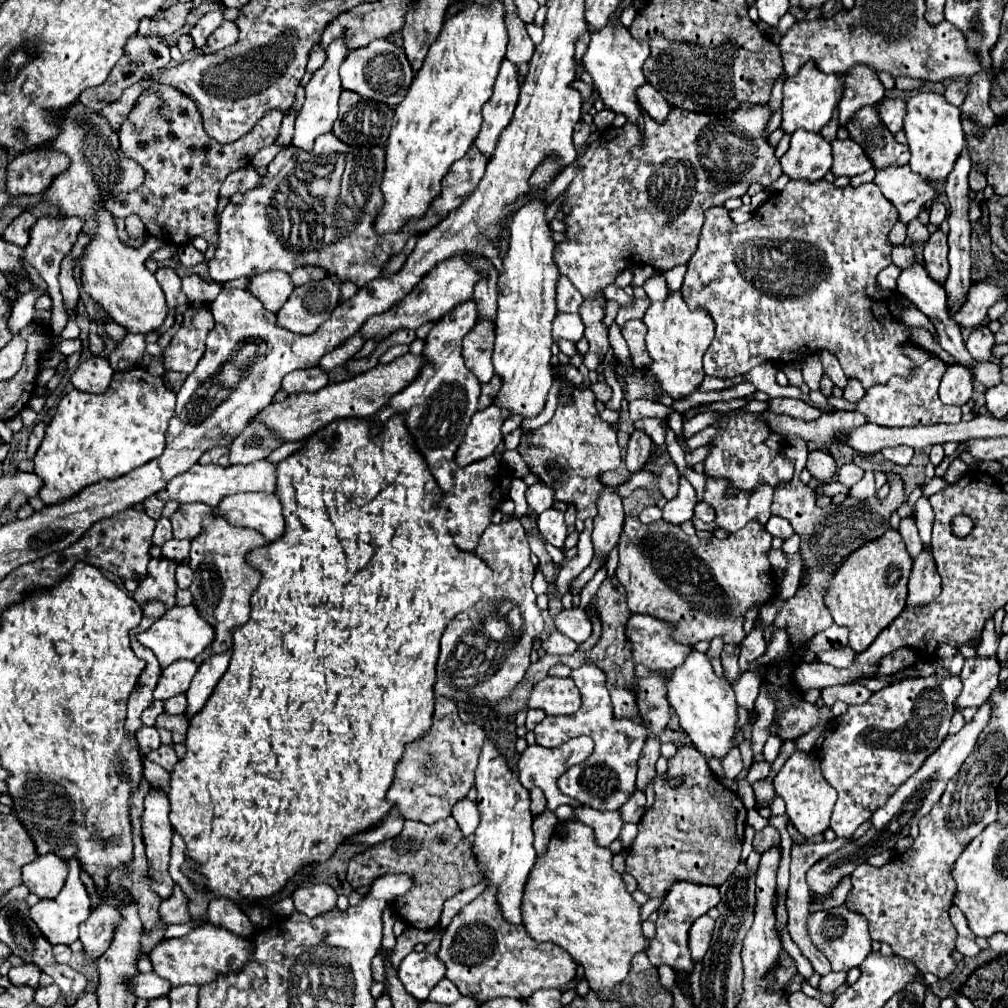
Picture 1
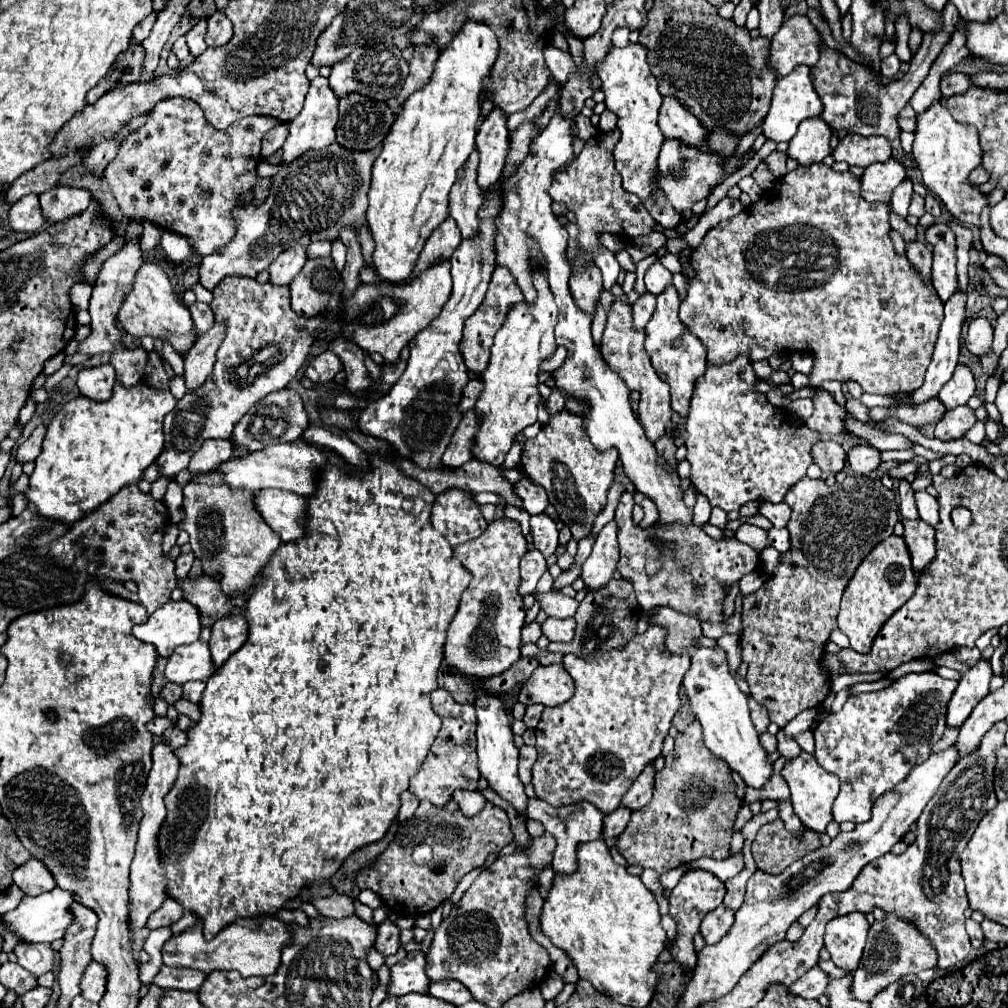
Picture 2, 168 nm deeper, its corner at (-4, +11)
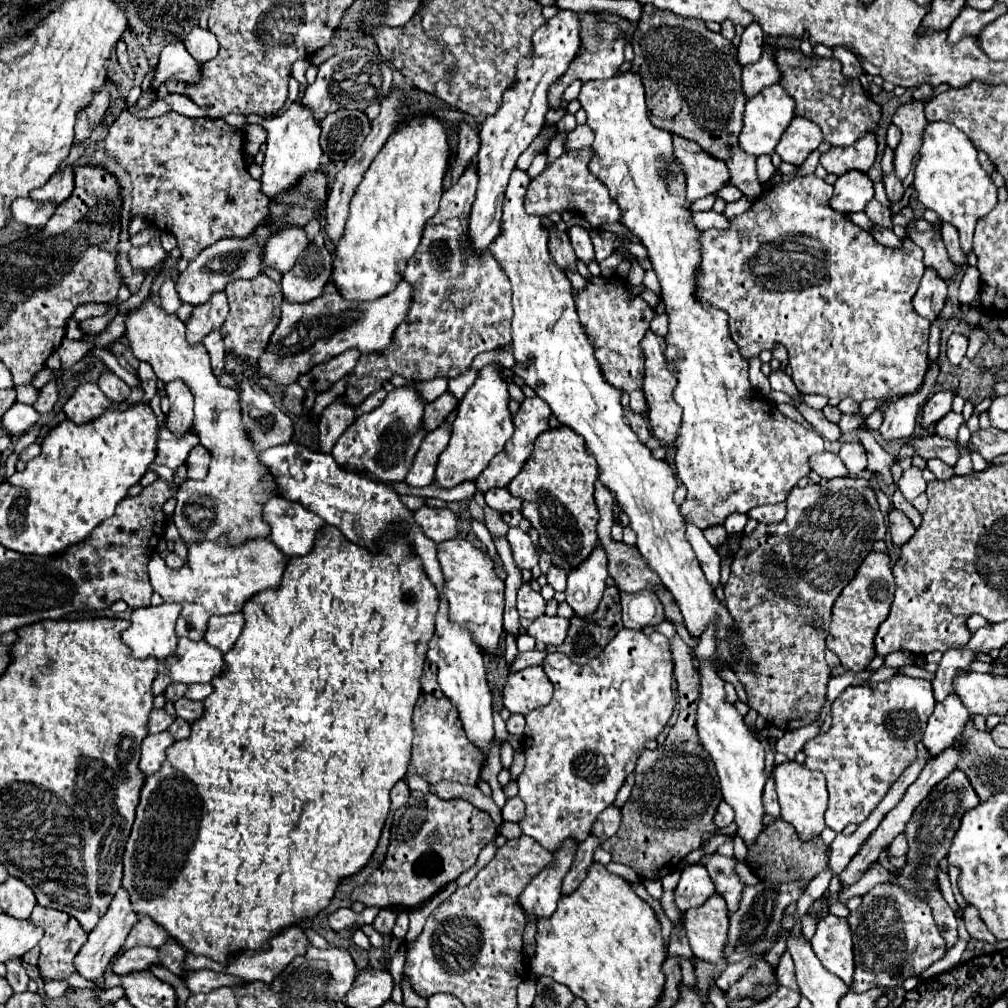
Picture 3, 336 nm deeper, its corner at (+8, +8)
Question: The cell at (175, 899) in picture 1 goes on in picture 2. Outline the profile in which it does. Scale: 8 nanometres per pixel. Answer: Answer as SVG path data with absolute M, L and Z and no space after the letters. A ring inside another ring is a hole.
M168 897L168 899L164 901L164 905L162 905L156 913L150 915L146 927L148 927L148 929L172 927L172 923L176 923L182 915L184 915L184 909L180 909L180 905Z

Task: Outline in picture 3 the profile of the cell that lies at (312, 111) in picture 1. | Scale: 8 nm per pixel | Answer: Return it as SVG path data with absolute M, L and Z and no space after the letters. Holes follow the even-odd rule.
M296 100L290 104L290 108L282 114L276 116L272 120L266 120L256 114L247 116L249 124L260 124L266 128L268 138L266 138L266 158L262 164L262 192L268 194L270 198L276 196L278 192L290 188L304 172L308 170L318 170L320 168L320 158L322 158L322 150L318 144L320 138L320 126L314 118L314 112L310 112L310 108L304 108L302 100Z

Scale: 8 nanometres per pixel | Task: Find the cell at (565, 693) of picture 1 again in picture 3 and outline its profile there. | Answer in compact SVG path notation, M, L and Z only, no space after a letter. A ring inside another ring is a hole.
M530 666L520 672L512 672L504 684L504 706L510 712L528 714L534 708L546 706L552 700L552 682L542 666Z

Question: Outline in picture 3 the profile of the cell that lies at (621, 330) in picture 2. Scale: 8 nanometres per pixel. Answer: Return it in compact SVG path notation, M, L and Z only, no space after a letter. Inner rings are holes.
M612 276L612 282L608 286L588 284L582 292L574 296L574 300L576 300L578 316L582 320L586 334L592 340L594 356L600 362L606 380L614 386L624 386L624 390L630 394L630 408L636 414L646 416L648 404L644 400L644 390L642 390L644 354L640 348L640 340L644 338L654 318L654 310L640 296L632 294L632 290L626 286L626 280L622 280L620 276Z

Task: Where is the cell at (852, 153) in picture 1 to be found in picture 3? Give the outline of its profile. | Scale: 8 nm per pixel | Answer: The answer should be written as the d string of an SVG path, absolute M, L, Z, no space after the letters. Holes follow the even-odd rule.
M870 134L860 138L852 148L836 148L836 146L830 148L828 152L822 154L820 164L836 176L842 176L848 170L868 172L876 160L876 148L878 148L876 136Z

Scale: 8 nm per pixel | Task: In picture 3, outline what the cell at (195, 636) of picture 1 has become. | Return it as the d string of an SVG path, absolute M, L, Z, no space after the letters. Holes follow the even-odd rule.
M160 604L134 610L130 618L130 628L122 632L122 640L130 648L132 656L154 656L158 660L164 660L168 654L172 654L178 644L178 616L178 604Z

